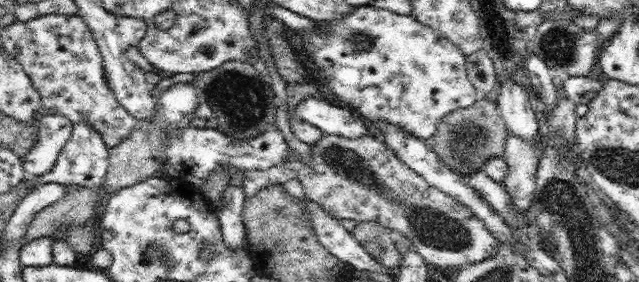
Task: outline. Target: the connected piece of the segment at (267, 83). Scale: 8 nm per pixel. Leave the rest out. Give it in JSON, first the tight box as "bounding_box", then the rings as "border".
{"bounding_box":[192,61,277,140],"border":[[[227,61],[204,73],[192,82],[212,109],[217,118],[217,130],[231,139],[245,140],[264,133],[265,128],[276,120],[277,104],[271,86],[271,76],[257,71],[249,61]]]}

